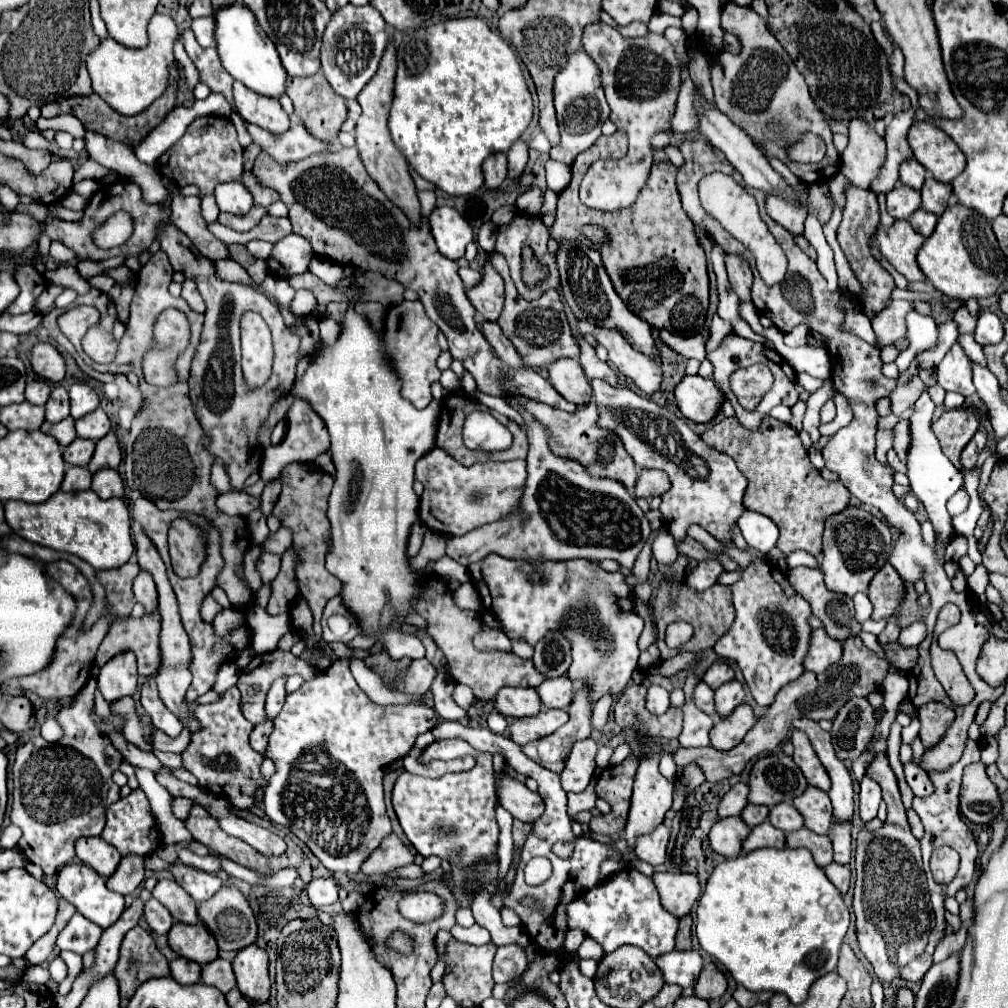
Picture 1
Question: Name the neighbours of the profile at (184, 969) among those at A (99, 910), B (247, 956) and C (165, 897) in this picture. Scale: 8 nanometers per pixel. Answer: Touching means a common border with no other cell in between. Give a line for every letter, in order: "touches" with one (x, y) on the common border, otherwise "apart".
A: apart
B: apart
C: apart

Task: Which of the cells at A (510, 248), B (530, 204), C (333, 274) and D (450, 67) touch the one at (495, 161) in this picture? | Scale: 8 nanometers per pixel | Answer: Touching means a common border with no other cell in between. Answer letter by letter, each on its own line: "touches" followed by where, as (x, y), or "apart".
A: apart
B: apart
C: apart
D: touches (483, 162)

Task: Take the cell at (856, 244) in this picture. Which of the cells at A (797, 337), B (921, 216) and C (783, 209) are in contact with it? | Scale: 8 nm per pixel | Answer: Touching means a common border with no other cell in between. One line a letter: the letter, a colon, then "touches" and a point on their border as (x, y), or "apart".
A: apart
B: apart
C: apart

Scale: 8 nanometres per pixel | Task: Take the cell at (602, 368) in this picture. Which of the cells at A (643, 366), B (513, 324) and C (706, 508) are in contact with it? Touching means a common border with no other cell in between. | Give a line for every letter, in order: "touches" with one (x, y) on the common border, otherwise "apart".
A: touches (612, 367)
B: touches (578, 346)
C: touches (606, 380)

